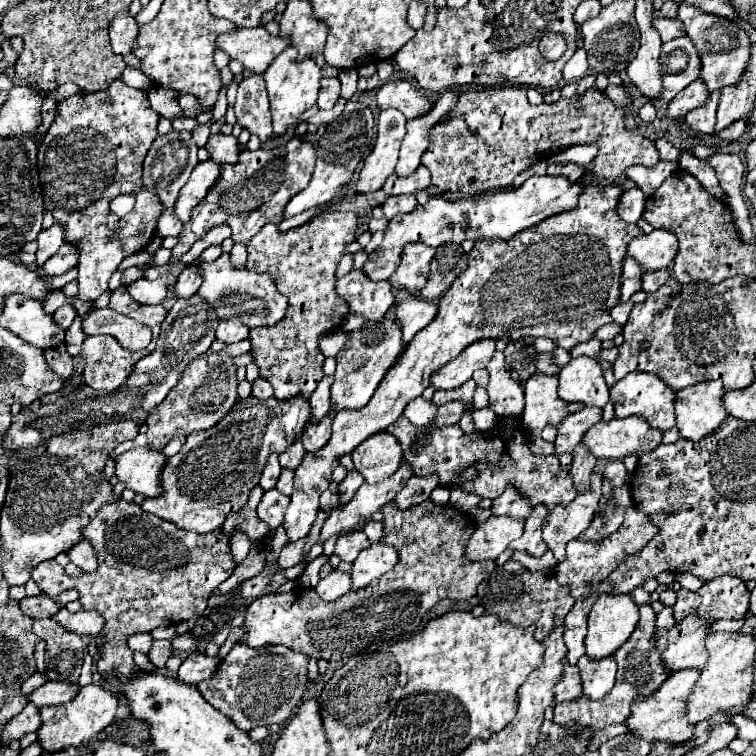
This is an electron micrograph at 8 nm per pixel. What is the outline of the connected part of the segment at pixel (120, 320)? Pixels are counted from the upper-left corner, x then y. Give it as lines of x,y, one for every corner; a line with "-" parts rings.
110,307
88,313
86,319
82,321
82,329
86,335
100,335
100,333
114,335
120,341
120,345
130,351
144,349
152,339
150,327
136,323
134,319
116,313

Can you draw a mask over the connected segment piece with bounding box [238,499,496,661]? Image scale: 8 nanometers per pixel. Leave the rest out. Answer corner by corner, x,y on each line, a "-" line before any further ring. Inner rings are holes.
432,499
422,501
420,505
414,505
410,509
398,509
396,501
388,501
382,509
384,513
384,537
380,539
386,545
394,545
400,559
394,567
394,571
388,571
374,583
370,583
364,589
348,591
344,597
340,597
334,603
324,603
314,589
294,589
284,595
262,595
254,599
246,607
244,617
244,635
238,639
238,643
246,643
250,647
266,647
266,645
286,645
292,651
300,651
304,655
310,655
314,659
326,659
326,661
344,661
350,655
358,653
360,649
378,643
378,641
400,641
408,639
414,633
422,629
422,617
426,615
432,605
436,605
440,599
454,599
454,601
468,601
476,595
478,583
494,571
494,561
480,561
472,563
464,557
466,541
470,539
474,531
474,521
466,517
460,509
452,505
436,505

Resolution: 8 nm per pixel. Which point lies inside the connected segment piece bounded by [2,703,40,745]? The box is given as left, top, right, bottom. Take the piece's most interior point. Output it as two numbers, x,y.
28,719

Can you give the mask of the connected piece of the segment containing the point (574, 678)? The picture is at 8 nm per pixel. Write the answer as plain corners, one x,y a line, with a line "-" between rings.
566,657
562,659
562,665
564,665
564,673
562,673
562,679
554,685
554,699
556,701
578,699
582,695
580,693
582,681
580,681
580,675
578,675
578,667
570,665

